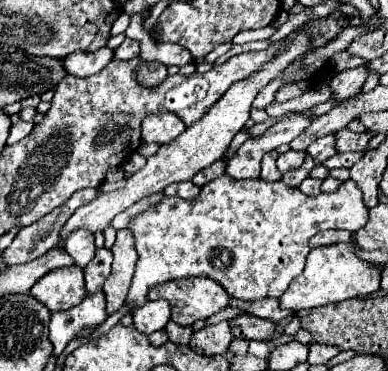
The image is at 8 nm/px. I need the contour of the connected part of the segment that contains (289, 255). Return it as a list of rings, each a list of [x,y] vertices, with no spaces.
[[[221,175],[211,183],[203,185],[195,199],[163,197],[155,209],[149,209],[135,217],[129,227],[135,235],[135,247],[139,253],[137,269],[129,295],[125,299],[131,311],[143,307],[149,299],[149,291],[167,281],[185,277],[209,277],[225,287],[225,291],[241,301],[257,301],[265,297],[281,297],[289,283],[301,275],[305,259],[309,255],[309,239],[325,229],[361,229],[367,223],[367,207],[363,203],[361,189],[347,179],[335,193],[321,193],[317,197],[307,197],[297,187],[289,187],[283,181],[267,183],[263,179],[233,179]]]

